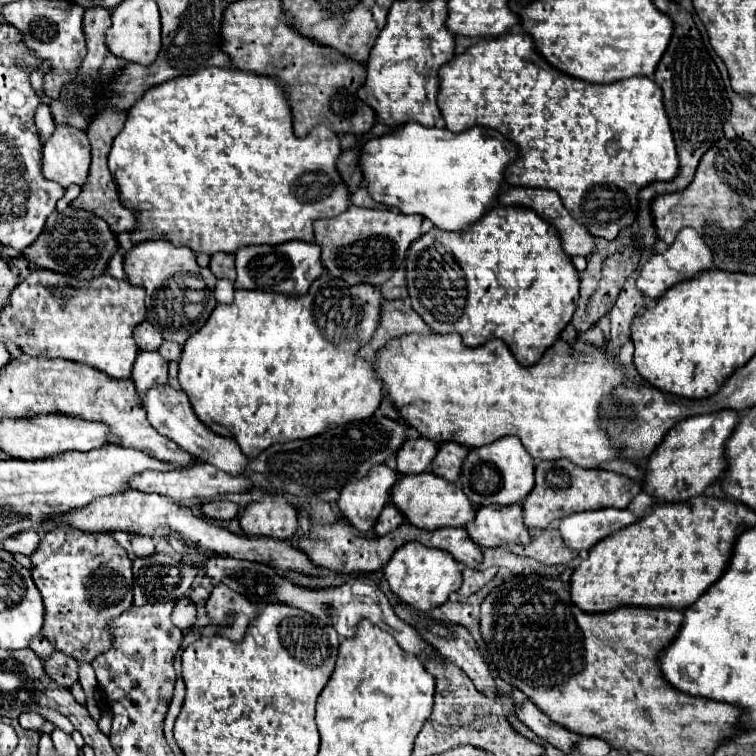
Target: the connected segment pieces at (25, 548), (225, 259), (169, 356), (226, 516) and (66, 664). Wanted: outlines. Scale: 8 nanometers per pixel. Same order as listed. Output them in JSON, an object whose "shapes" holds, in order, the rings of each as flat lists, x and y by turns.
{"shapes":[[[24,530,24,532,18,532,14,536,4,538,2,548,10,554,32,556,32,552,38,548,38,542,40,542,40,536,36,530]],[[212,254,210,258,210,270,214,272,216,278,228,278,234,280,236,278,236,270,234,270,234,254]],[[164,342,164,344,160,346,158,352,160,352,168,362,172,362,172,360,178,360,178,358,180,358,180,354,182,354,182,346,176,344,176,342]],[[212,500,202,506,202,514,206,518,218,518,218,520,230,520,238,514,240,506,230,500]],[[54,652,48,660,44,660,48,676,52,676,52,680,62,684,64,688,70,688,78,680,76,664,78,662,74,658,68,658,68,656,60,654,60,652]]]}

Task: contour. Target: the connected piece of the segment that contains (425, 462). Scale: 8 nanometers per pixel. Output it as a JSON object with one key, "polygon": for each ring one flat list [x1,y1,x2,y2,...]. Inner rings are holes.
{"polygon":[[410,438,400,448,400,454,396,454,396,470,400,470,400,474,424,472,432,464,436,450,438,448,430,438]]}

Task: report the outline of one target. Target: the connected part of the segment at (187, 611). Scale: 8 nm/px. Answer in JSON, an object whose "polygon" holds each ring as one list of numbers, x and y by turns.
{"polygon":[[180,598,174,606,174,612,172,612,172,622,180,628,180,630,186,630,186,628,192,628,194,622,196,622,196,606,190,598]]}

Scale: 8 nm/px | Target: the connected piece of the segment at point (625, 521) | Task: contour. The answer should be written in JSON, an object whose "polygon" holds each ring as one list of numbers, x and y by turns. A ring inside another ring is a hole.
{"polygon":[[602,508,596,512,578,512,566,518,560,518,556,528,570,550,590,550,602,538,614,534,616,530,636,522,638,518,628,510]]}

